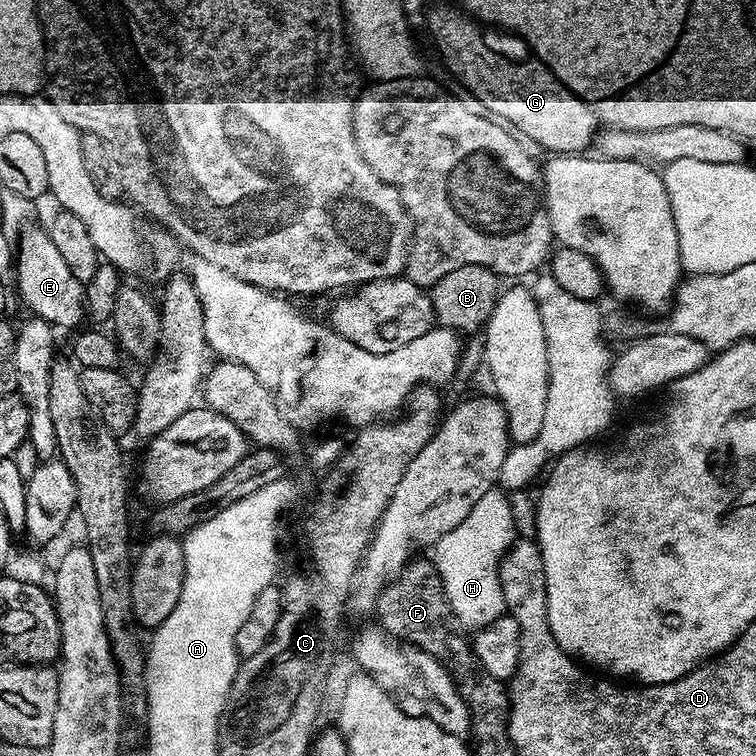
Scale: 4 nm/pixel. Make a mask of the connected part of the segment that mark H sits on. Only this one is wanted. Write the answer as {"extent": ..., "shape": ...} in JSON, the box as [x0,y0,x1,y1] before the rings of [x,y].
{"extent":[434,486,516,630],"shape":[[[494,486],[489,492],[482,494],[482,498],[478,498],[474,510],[470,510],[470,514],[466,514],[466,518],[462,518],[462,522],[458,522],[458,526],[454,526],[454,530],[450,530],[450,534],[442,534],[440,541],[434,545],[434,552],[436,552],[434,563],[442,578],[446,598],[454,610],[457,620],[465,629],[479,630],[485,628],[490,622],[494,622],[498,617],[505,615],[504,595],[500,585],[500,563],[508,552],[508,547],[516,539],[514,514],[510,514],[510,502],[507,495],[499,487]]]}

